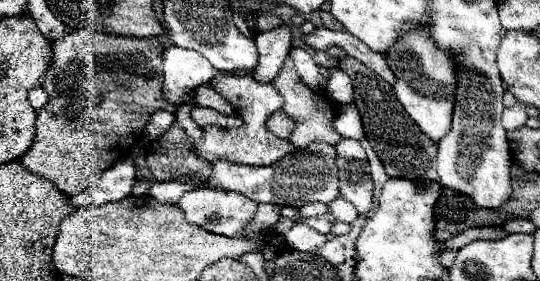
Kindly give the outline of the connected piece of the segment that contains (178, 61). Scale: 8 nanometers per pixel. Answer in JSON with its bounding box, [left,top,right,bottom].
[163,46,219,104]

